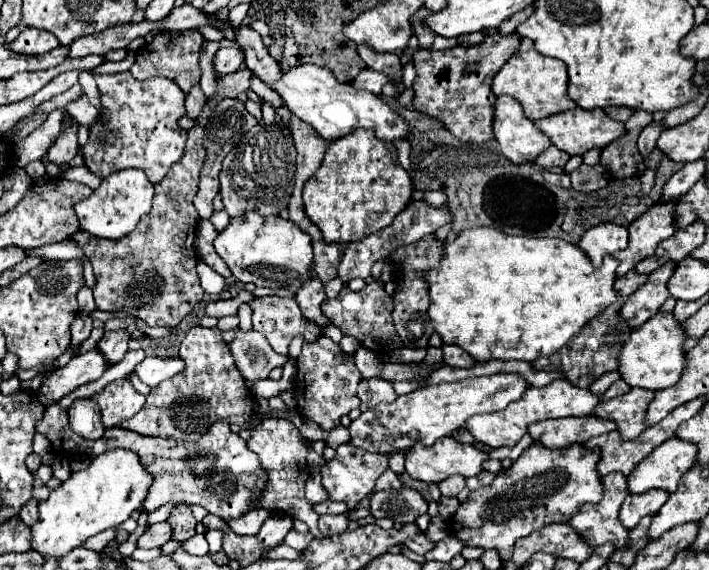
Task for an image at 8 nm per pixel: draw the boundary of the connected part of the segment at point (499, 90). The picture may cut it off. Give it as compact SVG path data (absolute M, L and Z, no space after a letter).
M521 38L517 52L493 76L491 90L493 90L495 96L501 96L501 94L513 96L521 104L525 116L535 122L535 120L547 118L549 114L557 114L557 112L565 112L565 110L575 108L573 100L569 100L565 96L565 84L567 84L567 68L565 68L565 64L561 60L557 60L557 58L541 56L533 48L531 40Z

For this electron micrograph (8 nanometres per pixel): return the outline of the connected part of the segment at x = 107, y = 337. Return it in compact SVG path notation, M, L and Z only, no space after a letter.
M113 330L105 332L103 338L97 342L97 350L105 356L107 364L113 366L123 360L127 354L127 342L129 342L129 332L127 330Z

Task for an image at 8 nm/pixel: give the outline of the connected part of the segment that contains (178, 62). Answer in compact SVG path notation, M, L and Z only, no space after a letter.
M197 30L179 32L177 40L171 36L171 32L163 32L155 36L151 44L139 50L135 64L131 66L131 74L135 78L151 78L151 76L165 76L175 80L183 92L189 92L195 82L199 82L201 70L199 70L199 52L201 52L203 36Z

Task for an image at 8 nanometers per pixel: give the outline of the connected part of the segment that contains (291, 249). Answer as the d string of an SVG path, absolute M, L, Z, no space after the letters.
M247 210L239 218L231 218L227 228L213 240L217 254L231 268L239 282L253 282L255 286L287 288L297 292L313 266L311 236L305 234L295 222L281 216L263 216L257 210Z

